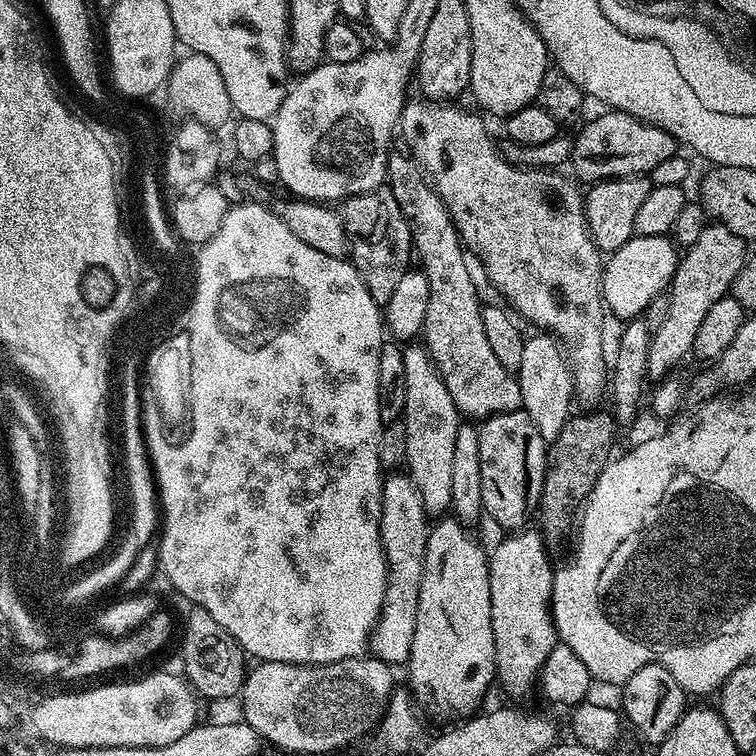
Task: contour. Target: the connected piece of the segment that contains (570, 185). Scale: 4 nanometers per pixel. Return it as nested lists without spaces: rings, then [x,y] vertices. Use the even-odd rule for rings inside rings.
[[[409,99],[404,105],[398,132],[412,147],[411,155],[447,206],[461,243],[484,263],[485,274],[509,300],[511,311],[524,315],[537,324],[537,329],[551,333],[560,342],[571,367],[575,399],[585,400],[588,406],[599,405],[596,403],[603,396],[605,399],[610,388],[610,364],[604,361],[606,309],[600,294],[602,253],[588,235],[581,185],[575,179],[567,180],[560,170],[515,167],[501,155],[480,117],[450,102],[419,99]]]

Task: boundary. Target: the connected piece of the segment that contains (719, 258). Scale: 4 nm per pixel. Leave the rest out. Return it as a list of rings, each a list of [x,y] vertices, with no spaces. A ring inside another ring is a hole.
[[[710,222],[706,226],[706,230],[702,230],[702,234],[696,239],[694,246],[683,249],[676,266],[676,272],[672,275],[672,283],[666,293],[670,302],[670,311],[666,314],[666,322],[662,322],[662,326],[655,328],[652,333],[650,354],[648,355],[649,381],[660,382],[671,377],[673,375],[672,371],[684,359],[689,359],[694,346],[694,338],[698,335],[698,329],[702,327],[702,321],[705,320],[710,306],[714,306],[714,302],[718,302],[718,298],[731,293],[734,278],[738,278],[738,270],[742,270],[745,260],[750,255],[749,249],[744,248],[748,249],[746,241],[738,234],[734,234],[733,230],[728,229],[724,224]]]

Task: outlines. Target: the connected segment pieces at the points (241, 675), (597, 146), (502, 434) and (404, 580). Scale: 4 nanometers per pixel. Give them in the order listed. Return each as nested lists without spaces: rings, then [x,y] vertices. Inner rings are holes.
[[[199,606],[189,607],[188,617],[184,620],[184,672],[187,683],[201,697],[208,700],[228,700],[239,697],[244,686],[246,675],[246,653],[240,648],[239,642],[210,614]]]
[[[604,110],[601,116],[594,117],[586,124],[579,129],[580,133],[575,133],[570,161],[570,168],[577,172],[575,175],[581,181],[595,182],[617,180],[623,176],[643,176],[678,152],[676,139],[666,134],[666,130],[625,112]]]
[[[521,410],[510,414],[498,414],[479,425],[480,437],[478,450],[482,454],[482,502],[487,519],[492,519],[504,530],[520,530],[525,527],[528,519],[533,519],[540,506],[544,467],[548,464],[548,449],[545,440],[538,432],[538,427]]]
[[[407,474],[385,475],[380,541],[384,547],[384,557],[388,560],[388,585],[380,621],[372,631],[370,648],[375,659],[382,660],[389,666],[407,665],[410,658],[414,626],[418,622],[418,590],[422,590],[429,527],[429,514],[422,506],[422,496],[418,494],[412,479]]]

